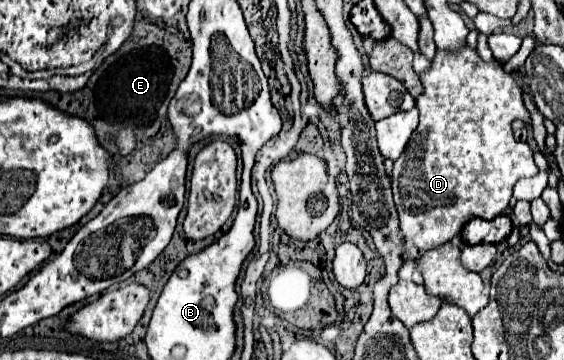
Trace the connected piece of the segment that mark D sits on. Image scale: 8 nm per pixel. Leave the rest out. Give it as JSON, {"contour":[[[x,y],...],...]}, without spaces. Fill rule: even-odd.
{"contour":[[[470,46],[460,48],[460,52],[444,52],[438,48],[432,66],[420,74],[420,80],[424,86],[420,98],[416,98],[420,124],[412,134],[412,140],[408,142],[402,156],[394,162],[392,190],[404,240],[424,252],[438,248],[444,242],[458,236],[466,222],[470,222],[470,218],[492,220],[504,214],[512,198],[512,188],[516,200],[530,202],[538,198],[542,190],[548,186],[548,160],[540,151],[535,152],[532,158],[530,146],[526,142],[514,140],[512,136],[512,120],[520,119],[531,127],[531,118],[522,102],[522,90],[500,62],[484,62],[478,56],[478,52]]]}

